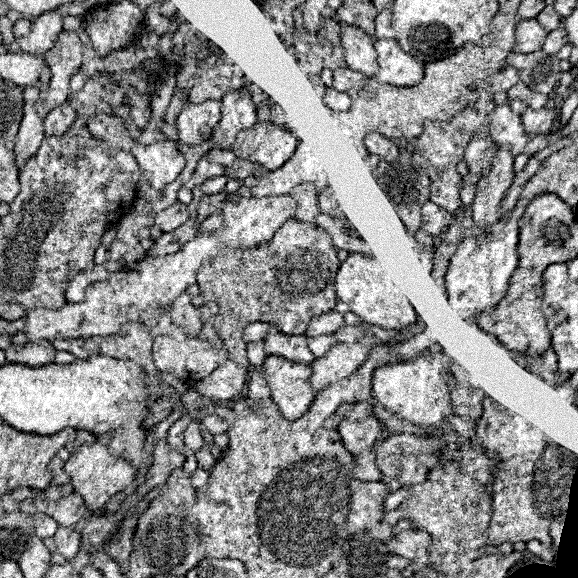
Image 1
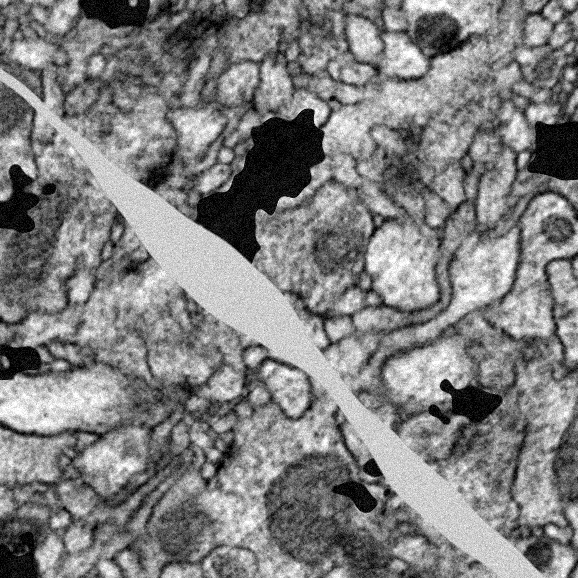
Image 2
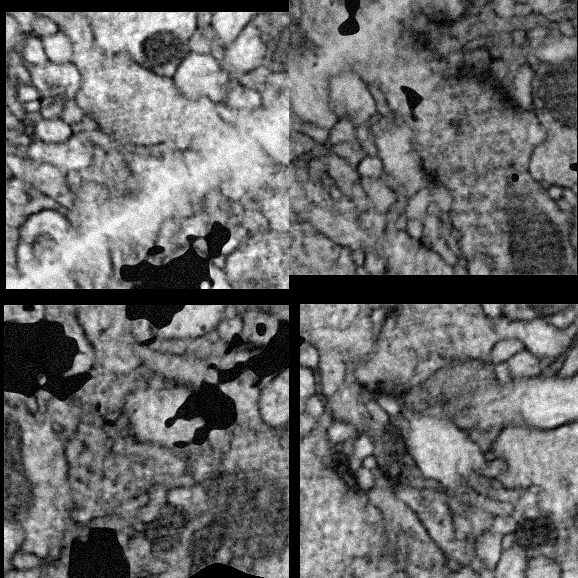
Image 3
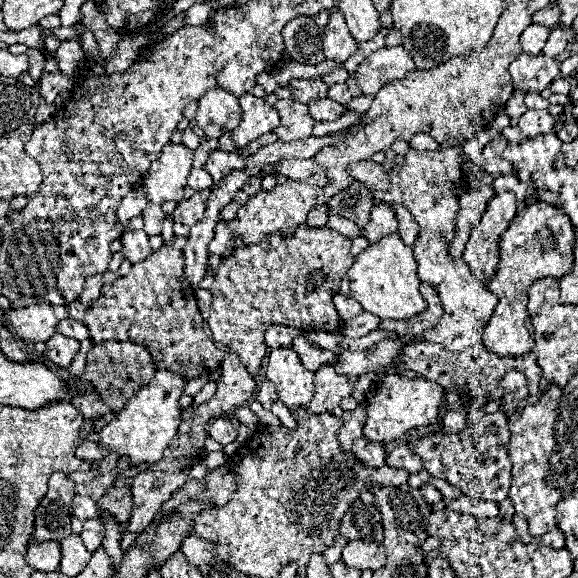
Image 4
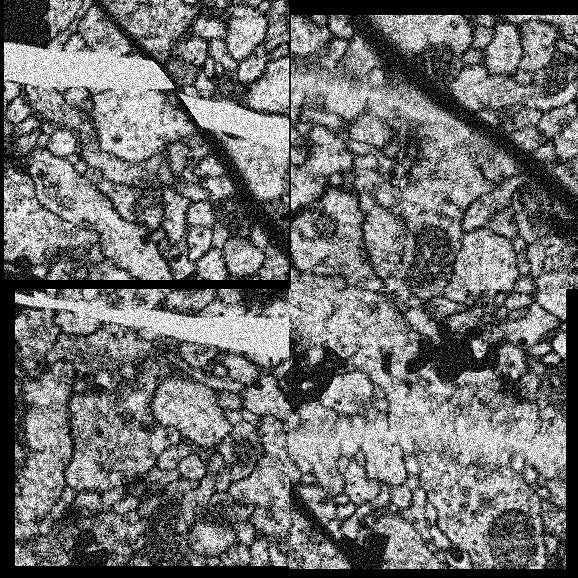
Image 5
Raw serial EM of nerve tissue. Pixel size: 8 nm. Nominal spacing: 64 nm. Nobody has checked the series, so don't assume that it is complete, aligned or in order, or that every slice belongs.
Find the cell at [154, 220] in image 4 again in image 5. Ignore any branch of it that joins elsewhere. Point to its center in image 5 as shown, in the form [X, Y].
[400, 496]

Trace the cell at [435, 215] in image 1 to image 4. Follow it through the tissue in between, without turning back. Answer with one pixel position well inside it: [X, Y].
[408, 229]

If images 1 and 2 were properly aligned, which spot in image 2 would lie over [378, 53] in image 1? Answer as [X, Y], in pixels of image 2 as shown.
[385, 45]

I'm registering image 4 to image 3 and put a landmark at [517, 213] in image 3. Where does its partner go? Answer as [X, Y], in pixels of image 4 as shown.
[53, 224]

